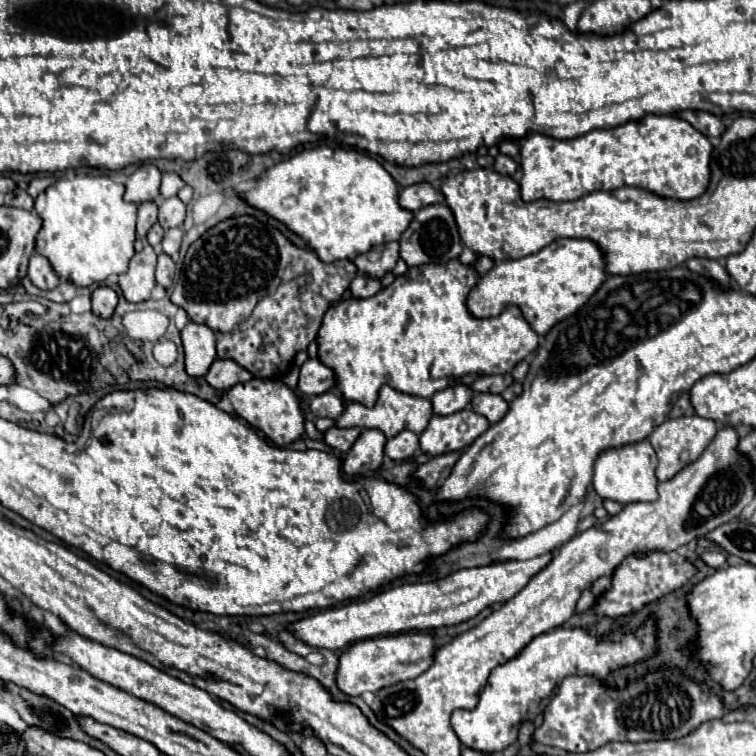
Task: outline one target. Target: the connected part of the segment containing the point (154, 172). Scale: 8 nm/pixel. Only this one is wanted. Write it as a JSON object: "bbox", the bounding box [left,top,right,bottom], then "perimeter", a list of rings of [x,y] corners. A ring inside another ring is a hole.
{"bbox":[125,165,161,205],"perimeter":[[[143,165],[127,179],[125,201],[137,205],[145,201],[155,201],[159,197],[159,185],[161,185],[161,171],[155,165]]]}

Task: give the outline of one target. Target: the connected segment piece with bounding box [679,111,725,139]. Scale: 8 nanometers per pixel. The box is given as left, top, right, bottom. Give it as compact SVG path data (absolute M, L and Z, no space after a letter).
M681 111L679 117L689 121L697 131L707 135L709 139L717 139L717 137L721 137L721 133L725 133L723 121L719 117L715 117L715 115L711 115L711 113L705 113L705 111Z

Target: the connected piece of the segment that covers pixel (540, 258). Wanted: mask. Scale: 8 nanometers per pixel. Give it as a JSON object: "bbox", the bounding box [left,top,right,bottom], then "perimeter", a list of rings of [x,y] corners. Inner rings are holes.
{"bbox":[467,239,605,335],"perimeter":[[[557,239],[533,255],[497,263],[469,293],[467,307],[475,317],[495,317],[507,305],[517,305],[531,329],[545,335],[557,321],[581,309],[605,277],[605,255],[597,243],[589,239]]]}

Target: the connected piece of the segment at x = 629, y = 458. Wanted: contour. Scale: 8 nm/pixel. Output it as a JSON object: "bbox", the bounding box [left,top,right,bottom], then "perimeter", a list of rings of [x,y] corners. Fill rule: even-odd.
{"bbox":[593,439,657,505],"perimeter":[[[647,439],[629,443],[623,447],[613,447],[603,451],[593,469],[593,487],[603,499],[613,499],[623,505],[637,503],[637,501],[655,501],[657,499],[657,455]]]}

